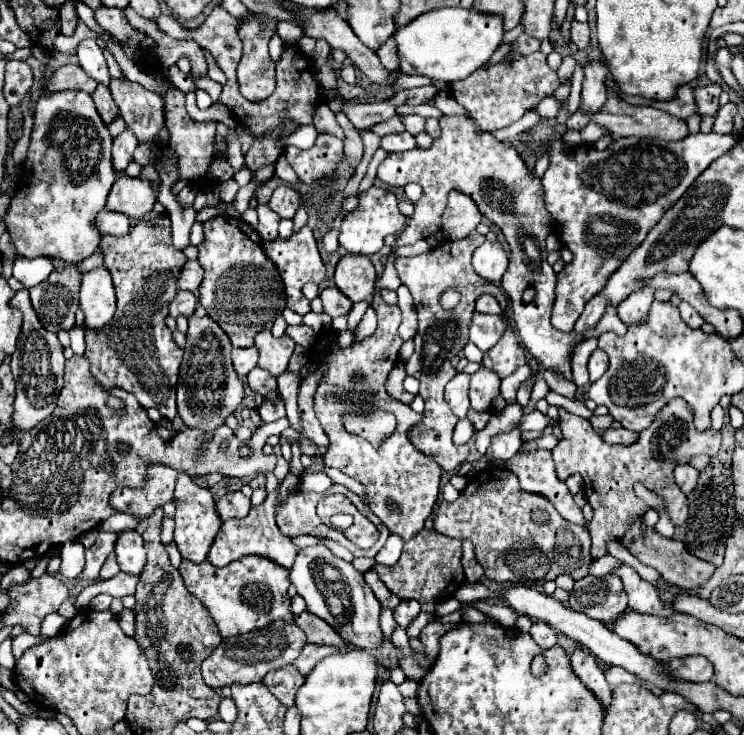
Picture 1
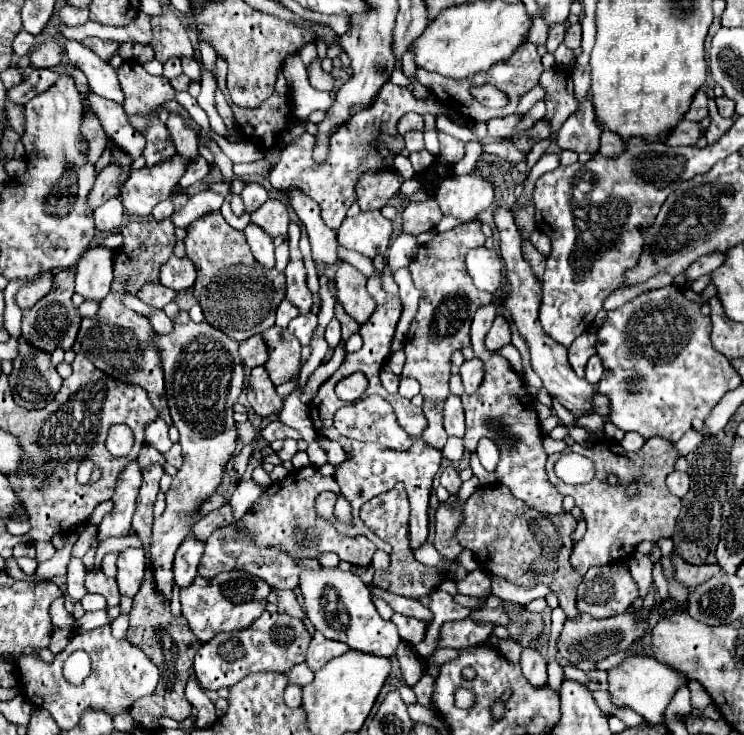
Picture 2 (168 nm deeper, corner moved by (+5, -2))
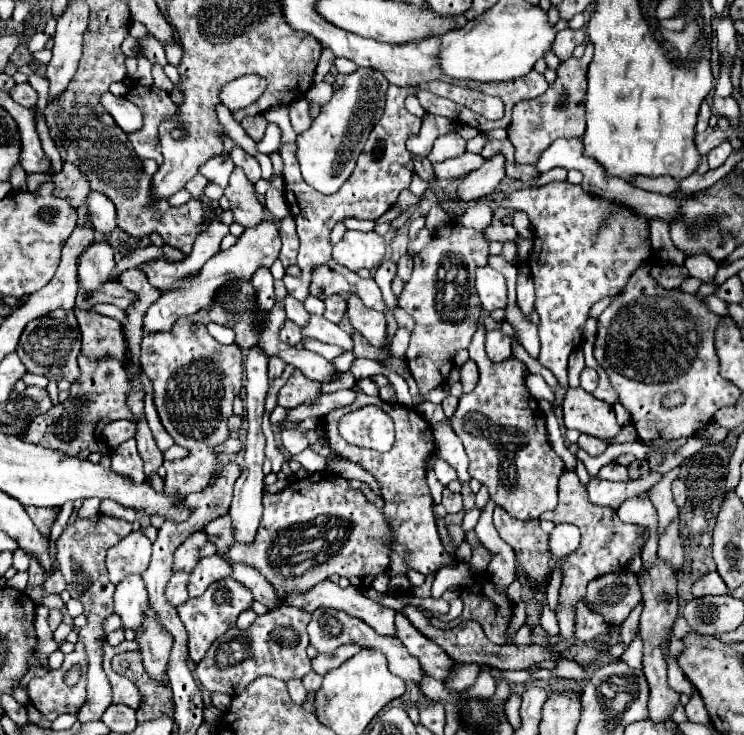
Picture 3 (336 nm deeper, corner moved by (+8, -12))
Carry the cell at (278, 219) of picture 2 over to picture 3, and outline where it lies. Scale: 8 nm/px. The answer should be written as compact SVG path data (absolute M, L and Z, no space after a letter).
M263 220L261 224L257 224L255 228L245 228L245 232L241 234L241 238L237 240L235 246L231 246L229 250L221 250L217 256L209 258L205 262L205 266L201 268L201 272L195 276L195 280L191 282L183 282L177 288L171 288L169 292L161 294L161 298L149 306L145 318L143 318L143 328L145 332L159 332L159 330L169 330L175 320L179 316L187 316L197 312L199 308L211 304L215 292L227 282L227 280L249 280L253 276L253 272L261 266L271 266L277 256L279 256L279 248L281 248L281 238L279 238L279 230L273 224L273 220Z

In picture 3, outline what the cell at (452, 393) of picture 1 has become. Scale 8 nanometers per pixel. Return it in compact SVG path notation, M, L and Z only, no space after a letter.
M443 420L437 422L433 426L433 436L435 436L435 452L447 462L451 464L457 474L459 474L459 482L469 482L471 476L467 472L467 454L463 450L461 440L457 440L457 434L451 428L451 420Z

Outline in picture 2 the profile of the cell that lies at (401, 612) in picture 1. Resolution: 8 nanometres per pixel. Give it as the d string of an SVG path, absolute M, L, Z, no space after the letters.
M394 614L392 622L396 624L402 640L412 644L412 646L420 644L426 636L426 622L420 622L416 618L408 618L408 616L402 616L402 614Z

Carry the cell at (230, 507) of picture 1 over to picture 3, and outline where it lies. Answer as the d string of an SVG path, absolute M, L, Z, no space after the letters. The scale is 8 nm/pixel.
M205 530L201 532L195 532L193 536L189 536L175 552L175 572L179 570L185 570L185 572L191 572L197 562L199 562L199 554L201 554L201 548L207 544L207 536L205 536Z

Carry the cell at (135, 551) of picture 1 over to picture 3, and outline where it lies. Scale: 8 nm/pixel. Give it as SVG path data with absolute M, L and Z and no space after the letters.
M125 576L125 580L121 580L121 584L117 584L117 590L115 590L115 614L121 616L123 628L139 630L139 628L141 628L141 620L143 620L143 612L145 612L145 610L147 610L145 582L141 580L141 576Z

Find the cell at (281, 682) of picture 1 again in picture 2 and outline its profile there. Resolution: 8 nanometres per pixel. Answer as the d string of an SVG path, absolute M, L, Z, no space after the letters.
M298 664L298 666L294 666L286 676L288 676L290 682L300 684L300 686L306 686L306 684L310 684L310 682L314 680L314 672L312 672L306 664Z

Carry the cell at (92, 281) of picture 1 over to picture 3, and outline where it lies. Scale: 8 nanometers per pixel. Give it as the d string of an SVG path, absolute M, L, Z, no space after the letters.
M99 240L81 254L77 266L79 266L77 270L79 288L83 288L85 292L93 292L111 282L111 274L117 266L113 258L113 248L107 242Z

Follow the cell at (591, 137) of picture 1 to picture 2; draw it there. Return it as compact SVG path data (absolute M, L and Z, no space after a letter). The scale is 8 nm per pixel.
M602 132L600 142L602 142L600 144L600 154L606 156L606 158L616 158L626 150L624 144L620 142L620 138L616 138L616 134L612 134L612 132Z

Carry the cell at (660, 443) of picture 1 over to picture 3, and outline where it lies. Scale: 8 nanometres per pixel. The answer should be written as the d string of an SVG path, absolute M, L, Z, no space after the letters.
M563 470L559 478L559 504L555 510L541 514L541 520L553 520L553 522L571 522L581 530L581 546L567 556L563 562L563 584L559 590L559 606L557 606L557 622L561 628L561 636L569 640L573 636L573 608L579 600L585 600L585 586L589 580L609 574L609 572L621 572L627 568L629 560L637 554L641 554L641 548L649 540L649 530L637 524L625 524L619 520L617 512L613 508L601 508L591 504L587 498L587 488L579 480L575 470Z

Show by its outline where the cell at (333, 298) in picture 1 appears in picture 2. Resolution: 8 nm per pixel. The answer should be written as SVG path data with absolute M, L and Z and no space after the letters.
M336 302L336 318L338 318L340 324L342 324L342 340L344 340L344 342L346 342L352 334L360 332L360 324L358 324L356 320L352 320L338 302Z

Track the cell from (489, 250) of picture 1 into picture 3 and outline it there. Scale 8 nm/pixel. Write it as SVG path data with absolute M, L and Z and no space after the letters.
M491 266L477 268L477 296L481 300L481 306L485 310L495 310L495 308L505 308L507 306L507 286L503 274L495 272Z

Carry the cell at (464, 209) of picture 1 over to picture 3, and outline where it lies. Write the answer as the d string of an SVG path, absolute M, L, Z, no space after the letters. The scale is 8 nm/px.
M497 154L491 160L487 160L481 168L463 176L463 180L457 188L459 202L469 204L469 202L475 202L483 196L489 196L499 186L499 182L505 178L503 164L505 164L505 158Z

